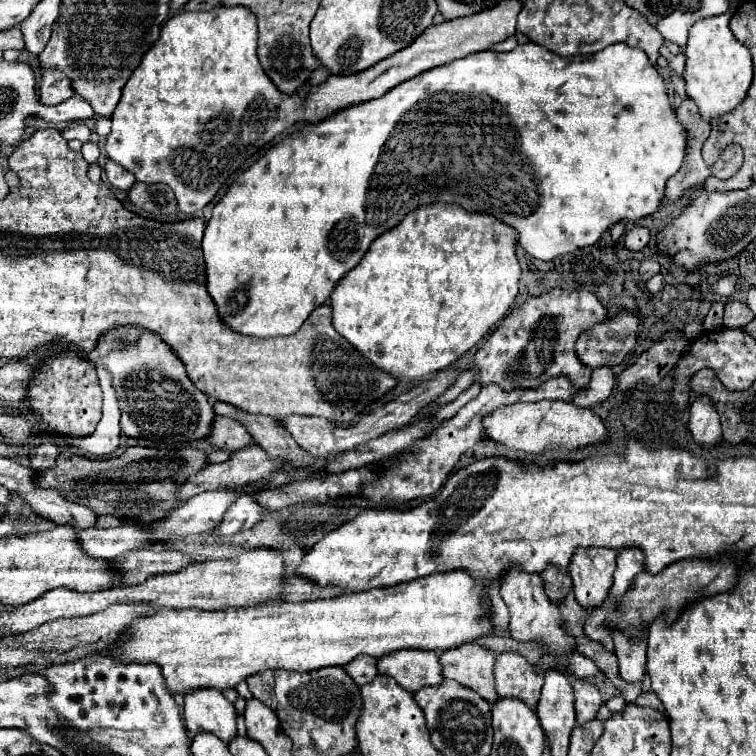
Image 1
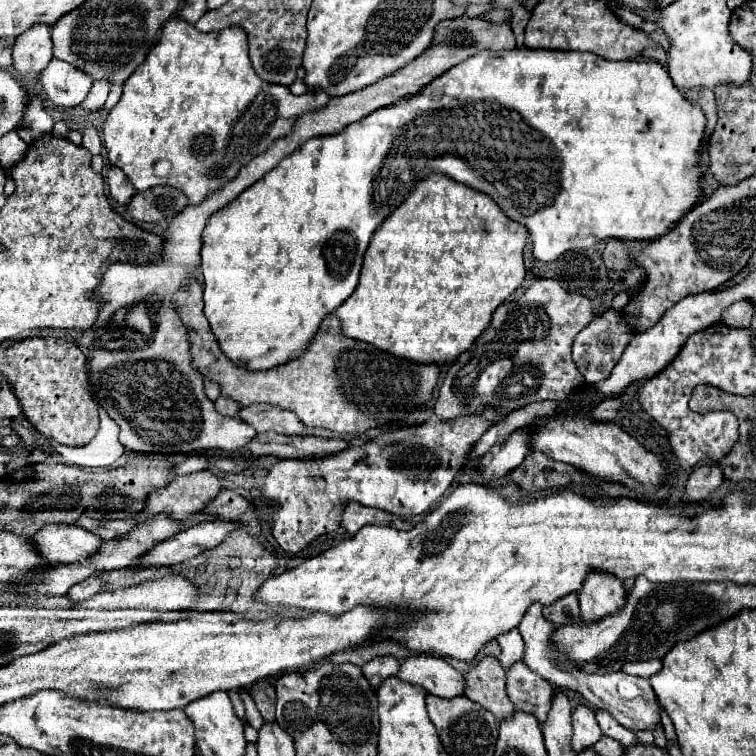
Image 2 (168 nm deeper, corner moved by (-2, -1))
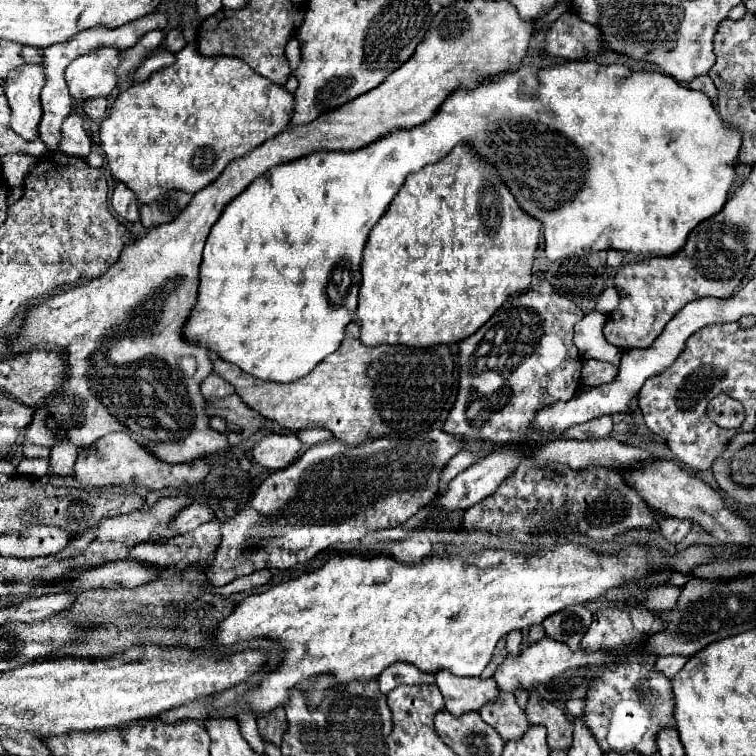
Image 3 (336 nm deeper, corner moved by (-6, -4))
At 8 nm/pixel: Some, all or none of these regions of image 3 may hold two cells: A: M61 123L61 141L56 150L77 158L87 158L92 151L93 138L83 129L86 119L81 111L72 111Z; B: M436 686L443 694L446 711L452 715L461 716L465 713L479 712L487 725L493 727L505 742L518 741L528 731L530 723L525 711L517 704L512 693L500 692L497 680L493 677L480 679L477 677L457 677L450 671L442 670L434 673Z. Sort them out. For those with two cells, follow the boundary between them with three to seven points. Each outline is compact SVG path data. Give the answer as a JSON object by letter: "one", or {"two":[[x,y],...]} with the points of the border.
{"A":"one","B":{"two":[[500,692],[499,696],[495,700],[486,703],[480,709],[480,712]]}}

